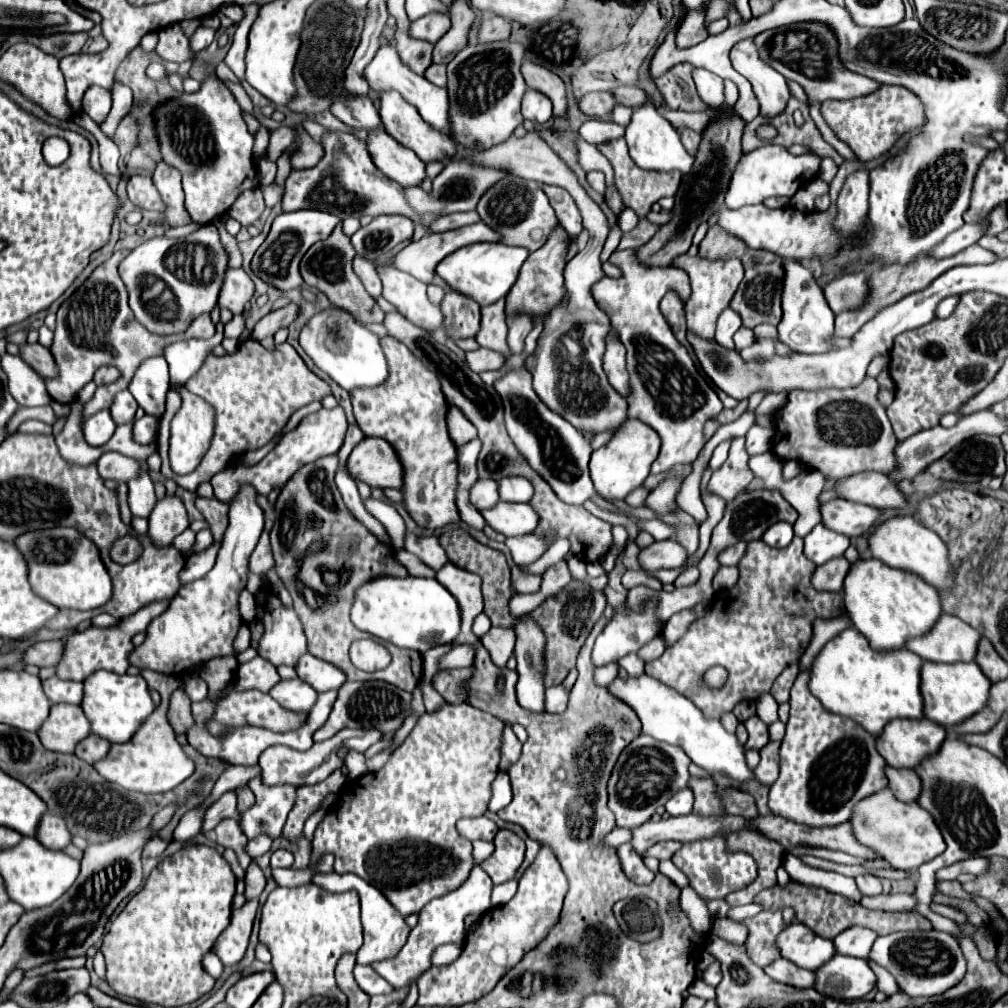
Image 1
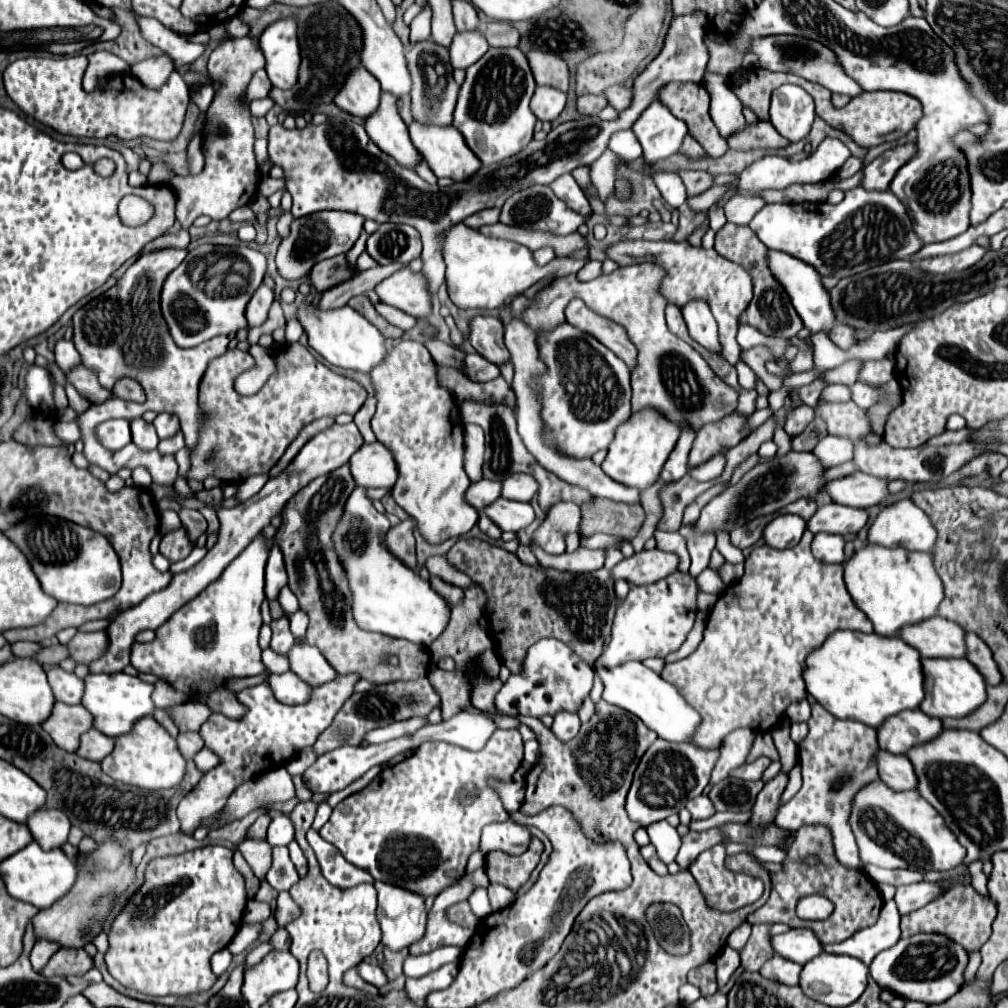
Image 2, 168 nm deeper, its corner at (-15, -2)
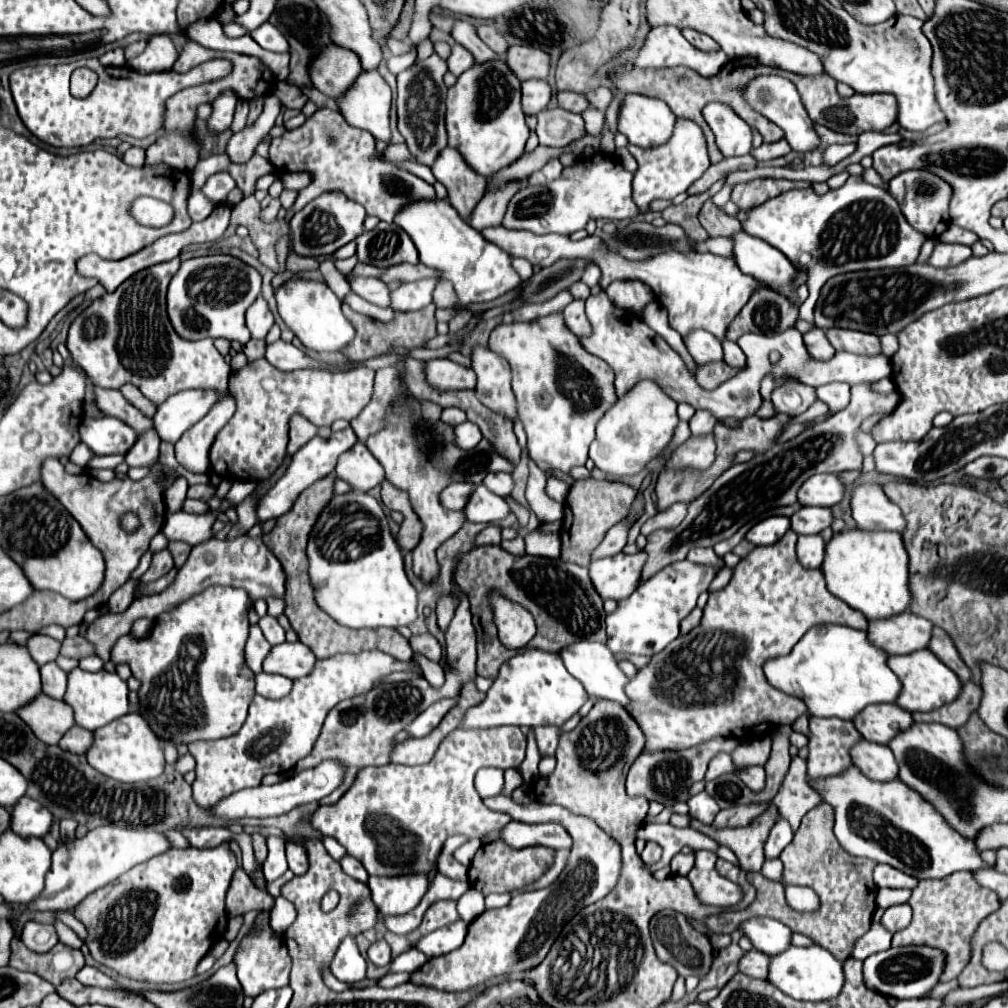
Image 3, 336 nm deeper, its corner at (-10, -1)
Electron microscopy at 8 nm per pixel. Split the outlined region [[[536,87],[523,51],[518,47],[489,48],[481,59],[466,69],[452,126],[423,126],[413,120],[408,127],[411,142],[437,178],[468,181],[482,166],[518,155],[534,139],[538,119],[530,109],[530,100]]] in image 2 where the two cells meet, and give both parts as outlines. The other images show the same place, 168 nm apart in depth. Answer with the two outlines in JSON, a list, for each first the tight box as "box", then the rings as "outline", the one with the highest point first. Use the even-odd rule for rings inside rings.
[{"box":[452,47,538,166],"outline":[[[518,47],[489,48],[487,53],[466,69],[466,77],[460,85],[452,126],[463,135],[469,149],[481,161],[482,166],[491,166],[513,155],[518,155],[534,138],[537,118],[530,109],[530,100],[538,87],[533,78],[527,57]]]},{"box":[408,120,482,182],"outline":[[[413,120],[408,127],[408,134],[413,146],[437,178],[449,178],[454,182],[468,181],[482,167],[481,161],[469,149],[463,135],[453,126],[423,126]]]}]

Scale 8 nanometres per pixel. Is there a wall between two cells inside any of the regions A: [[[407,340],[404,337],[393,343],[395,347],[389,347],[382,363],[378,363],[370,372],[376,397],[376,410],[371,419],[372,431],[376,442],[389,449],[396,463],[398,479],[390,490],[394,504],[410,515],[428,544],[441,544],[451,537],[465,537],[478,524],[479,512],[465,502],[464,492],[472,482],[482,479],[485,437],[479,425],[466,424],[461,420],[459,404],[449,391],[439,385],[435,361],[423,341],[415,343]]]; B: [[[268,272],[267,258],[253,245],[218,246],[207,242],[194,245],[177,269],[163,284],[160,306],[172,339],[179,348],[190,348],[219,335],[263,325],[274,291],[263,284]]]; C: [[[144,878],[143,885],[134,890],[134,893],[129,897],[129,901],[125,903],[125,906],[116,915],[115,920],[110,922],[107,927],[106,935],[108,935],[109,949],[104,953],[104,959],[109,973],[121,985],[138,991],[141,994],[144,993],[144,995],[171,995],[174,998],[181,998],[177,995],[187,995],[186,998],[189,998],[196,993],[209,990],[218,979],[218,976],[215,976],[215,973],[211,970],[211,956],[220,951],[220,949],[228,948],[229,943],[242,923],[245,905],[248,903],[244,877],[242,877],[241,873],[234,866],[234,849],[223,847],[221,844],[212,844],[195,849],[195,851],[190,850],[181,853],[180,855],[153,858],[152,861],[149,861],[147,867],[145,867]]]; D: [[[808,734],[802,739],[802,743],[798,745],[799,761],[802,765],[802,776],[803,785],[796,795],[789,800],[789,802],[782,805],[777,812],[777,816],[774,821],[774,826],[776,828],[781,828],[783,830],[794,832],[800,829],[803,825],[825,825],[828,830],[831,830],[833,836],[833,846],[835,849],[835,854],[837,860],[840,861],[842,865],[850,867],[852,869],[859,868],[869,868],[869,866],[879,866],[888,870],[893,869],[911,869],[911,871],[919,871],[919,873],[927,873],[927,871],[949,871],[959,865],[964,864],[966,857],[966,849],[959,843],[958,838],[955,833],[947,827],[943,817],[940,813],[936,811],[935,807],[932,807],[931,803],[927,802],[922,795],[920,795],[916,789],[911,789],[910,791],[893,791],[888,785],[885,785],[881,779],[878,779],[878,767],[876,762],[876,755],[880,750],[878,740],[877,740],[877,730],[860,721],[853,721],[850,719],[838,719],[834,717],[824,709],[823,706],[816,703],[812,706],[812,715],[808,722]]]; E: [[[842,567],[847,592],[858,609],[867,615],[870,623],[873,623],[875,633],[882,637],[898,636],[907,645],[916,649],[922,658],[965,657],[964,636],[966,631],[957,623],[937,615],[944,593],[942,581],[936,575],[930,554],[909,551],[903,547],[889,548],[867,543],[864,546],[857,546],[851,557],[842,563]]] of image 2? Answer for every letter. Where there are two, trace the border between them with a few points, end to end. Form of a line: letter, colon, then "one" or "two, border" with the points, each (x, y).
A: two, border (465, 423), (462, 429), (463, 467), (468, 478), (472, 481)
B: two, border (262, 284), (254, 291), (245, 307), (245, 318), (249, 327)
C: one
D: two, border (877, 778), (868, 782), (854, 795), (847, 816), (859, 861), (863, 867)
E: two, border (936, 614), (920, 622), (903, 626), (897, 632), (898, 635)

